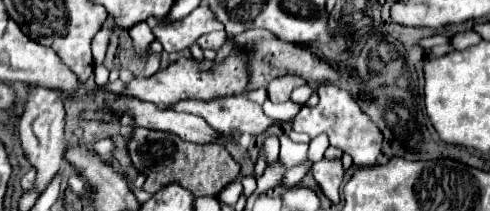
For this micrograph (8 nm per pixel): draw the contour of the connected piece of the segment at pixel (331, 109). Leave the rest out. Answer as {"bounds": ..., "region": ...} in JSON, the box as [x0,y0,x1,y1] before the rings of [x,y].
{"bounds":[290,84,382,168],"region":[[[322,84],[318,88],[318,96],[320,96],[320,102],[314,108],[310,106],[300,108],[300,112],[290,122],[292,130],[304,132],[310,138],[316,138],[318,134],[326,134],[330,140],[330,146],[336,146],[342,152],[350,154],[356,166],[360,168],[374,166],[382,152],[382,132],[378,130],[378,126],[360,110],[356,100],[346,90],[334,84]]]}

